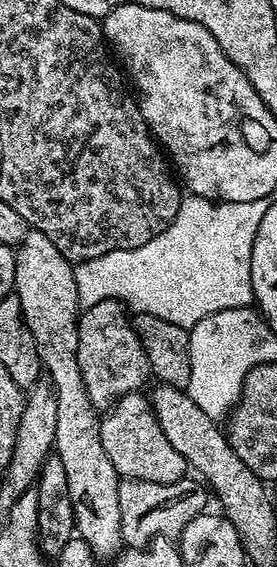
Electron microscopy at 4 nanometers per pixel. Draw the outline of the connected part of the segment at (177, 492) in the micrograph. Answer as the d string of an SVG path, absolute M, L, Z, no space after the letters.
M182 479L175 483L151 483L150 481L122 480L119 487L119 519L121 540L126 546L143 549L154 537L180 538L183 527L191 519L206 512L207 489L200 480Z

